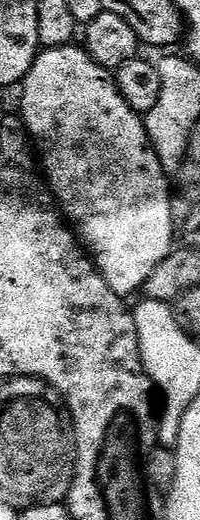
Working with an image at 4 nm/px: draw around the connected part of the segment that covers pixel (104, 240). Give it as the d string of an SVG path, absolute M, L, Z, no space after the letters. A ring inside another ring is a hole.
M74 43L61 45L58 49L48 49L39 52L38 56L34 58L34 65L30 68L30 72L27 73L26 80L21 82L20 85L20 90L22 89L20 120L27 134L32 138L36 149L42 152L40 165L44 170L44 177L48 182L48 189L52 194L53 200L60 206L61 212L73 222L76 229L76 224L78 224L79 230L77 229L77 232L80 234L81 240L88 246L89 252L92 254L92 260L98 266L98 270L101 271L102 278L106 280L108 287L112 287L112 291L116 291L118 297L126 299L129 298L129 293L134 293L137 289L139 292L145 286L148 275L152 275L152 271L156 271L156 263L164 263L166 256L175 248L176 217L174 221L174 213L170 210L170 189L166 186L168 173L167 170L163 169L162 164L159 163L158 156L154 153L154 150L150 148L150 140L146 134L143 118L135 113L129 103L124 100L117 84L111 78L110 81L106 78L109 77L107 70L101 69L88 56L85 48L78 46L77 49L76 46L77 44Z

